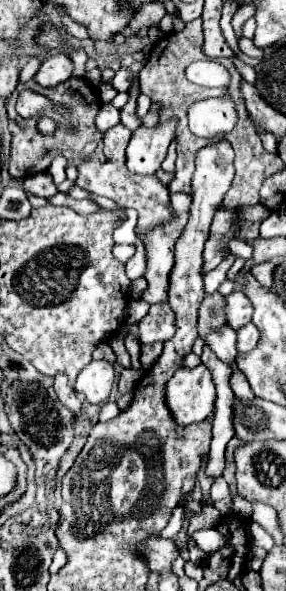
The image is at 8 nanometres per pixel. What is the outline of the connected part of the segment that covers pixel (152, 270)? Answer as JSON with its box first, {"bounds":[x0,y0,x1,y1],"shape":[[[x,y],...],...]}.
{"bounds":[143,193,191,303],"shape":[[[175,193],[170,196],[171,206],[175,211],[175,219],[153,229],[145,235],[143,243],[147,249],[147,273],[145,279],[149,287],[143,293],[143,301],[147,303],[161,303],[167,301],[165,293],[169,291],[169,273],[173,269],[173,249],[175,241],[179,239],[185,223],[191,199],[185,193]]]}

